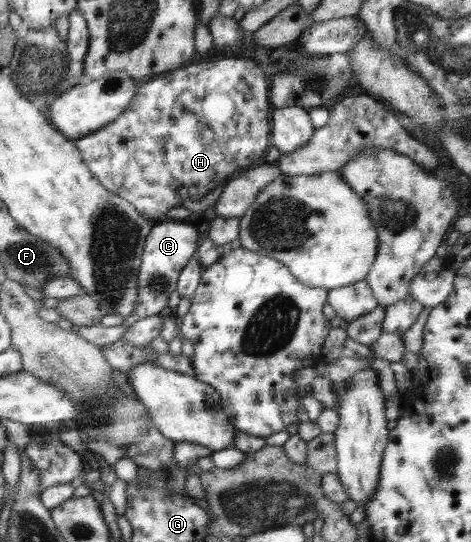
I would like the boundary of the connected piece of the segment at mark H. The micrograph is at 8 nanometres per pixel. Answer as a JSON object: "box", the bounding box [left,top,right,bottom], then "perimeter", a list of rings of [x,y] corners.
{"box":[75,57,273,219],"perimeter":[[[225,57],[215,62],[207,60],[207,62],[190,64],[170,73],[163,73],[146,79],[123,115],[120,115],[116,121],[113,121],[105,128],[100,128],[98,131],[81,137],[75,141],[75,146],[78,148],[81,158],[90,169],[91,174],[98,179],[105,189],[127,200],[132,206],[135,206],[141,216],[147,219],[158,218],[166,214],[172,207],[181,207],[183,193],[189,195],[192,200],[201,200],[228,176],[231,176],[234,172],[237,173],[241,168],[250,166],[266,153],[267,149],[271,148],[273,106],[269,101],[269,89],[270,83],[266,81],[259,62],[252,58]]]}

